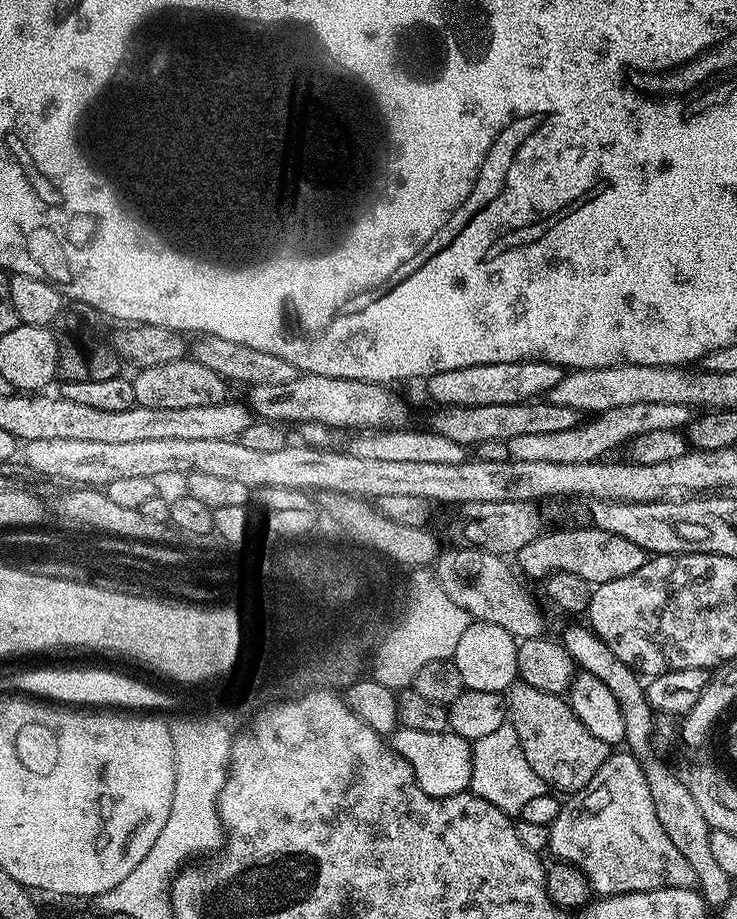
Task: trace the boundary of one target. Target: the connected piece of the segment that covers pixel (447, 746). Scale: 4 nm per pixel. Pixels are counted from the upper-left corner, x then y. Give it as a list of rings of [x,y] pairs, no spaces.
[[[397,727],[391,733],[390,747],[410,764],[418,786],[431,796],[453,796],[469,791],[472,783],[472,744],[451,730],[426,734],[423,730]]]

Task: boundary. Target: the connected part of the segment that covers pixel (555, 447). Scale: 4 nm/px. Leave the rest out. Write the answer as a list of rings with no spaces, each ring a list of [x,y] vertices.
[[[638,402],[635,406],[618,406],[618,410],[601,412],[570,430],[555,434],[519,435],[518,438],[510,438],[507,443],[511,459],[518,462],[594,462],[615,453],[612,451],[623,444],[625,447],[638,434],[683,429],[693,416],[693,409],[687,404]]]

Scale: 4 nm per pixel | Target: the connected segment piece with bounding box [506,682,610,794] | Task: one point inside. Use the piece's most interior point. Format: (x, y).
(560, 750)

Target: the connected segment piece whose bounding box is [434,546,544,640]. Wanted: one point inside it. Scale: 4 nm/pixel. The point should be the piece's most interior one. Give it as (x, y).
(481, 583)

